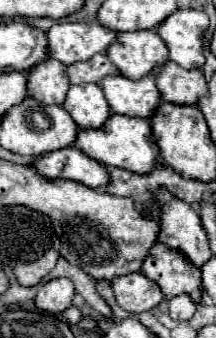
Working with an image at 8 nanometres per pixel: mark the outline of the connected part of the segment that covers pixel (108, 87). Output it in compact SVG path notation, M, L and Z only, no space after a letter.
M107 76L101 84L105 98L115 114L133 118L153 118L161 106L161 94L153 76L129 80L125 76Z

